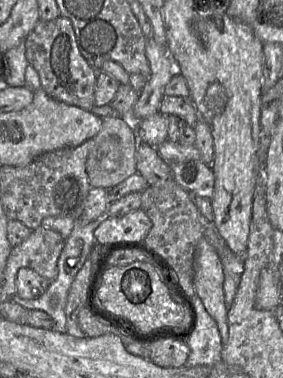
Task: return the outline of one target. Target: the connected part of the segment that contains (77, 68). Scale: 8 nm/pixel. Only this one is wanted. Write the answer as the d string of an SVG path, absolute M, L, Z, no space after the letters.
M60 16L56 19L39 20L25 40L28 64L37 71L42 89L53 99L68 105L91 111L95 106L97 71L80 53L71 21Z

